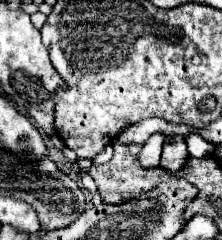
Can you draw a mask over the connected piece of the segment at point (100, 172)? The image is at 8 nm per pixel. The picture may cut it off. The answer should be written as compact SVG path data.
M114 142L114 156L108 164L102 164L102 166L90 166L88 168L88 174L96 180L98 184L98 192L102 196L104 202L108 204L118 204L118 202L126 202L126 200L132 200L136 196L140 196L142 192L148 192L150 188L158 186L160 182L166 182L170 178L168 172L164 172L164 168L142 168L136 160L136 154L138 154L140 146L138 144L118 144Z

